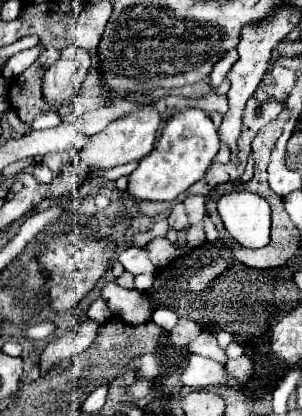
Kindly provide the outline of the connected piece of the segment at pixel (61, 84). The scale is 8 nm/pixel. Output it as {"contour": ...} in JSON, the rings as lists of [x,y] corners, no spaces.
{"contour":[[[70,45],[62,51],[56,65],[52,65],[42,79],[42,97],[50,109],[64,109],[70,99],[78,95],[90,65],[92,61],[86,49]]]}

